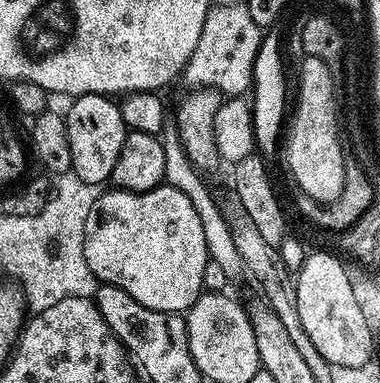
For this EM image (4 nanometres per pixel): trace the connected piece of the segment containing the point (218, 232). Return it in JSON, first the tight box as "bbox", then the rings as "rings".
{"bbox":[158,113,249,282],"rings":[[[165,113],[163,124],[158,135],[165,153],[164,179],[165,183],[180,192],[194,207],[194,212],[201,221],[202,232],[205,233],[207,252],[209,261],[222,272],[223,276],[230,282],[247,281],[249,279],[248,270],[244,259],[238,254],[234,239],[232,239],[231,225],[225,220],[219,206],[216,204],[211,192],[208,190],[203,175],[196,169],[185,150],[181,146],[181,138],[178,136],[177,118],[175,113]]]}

